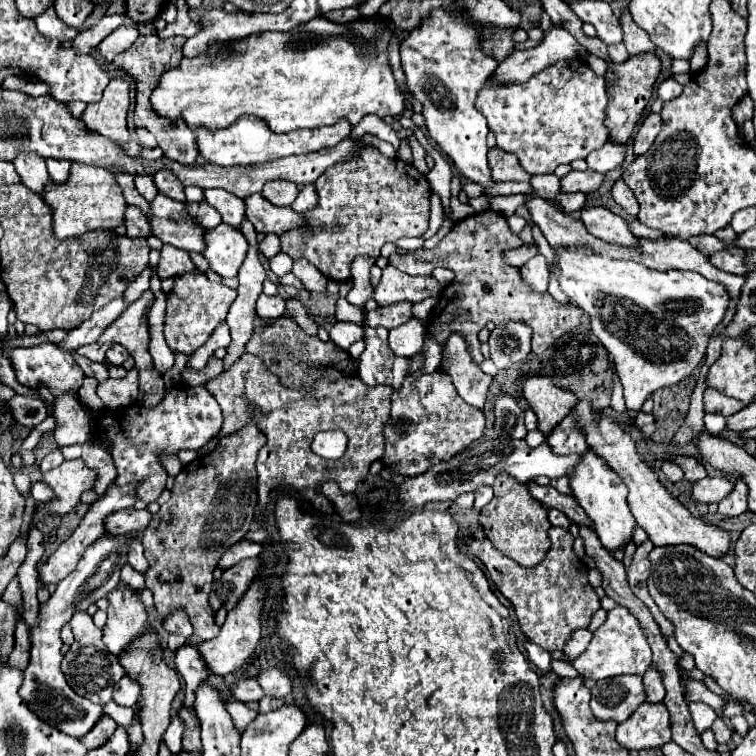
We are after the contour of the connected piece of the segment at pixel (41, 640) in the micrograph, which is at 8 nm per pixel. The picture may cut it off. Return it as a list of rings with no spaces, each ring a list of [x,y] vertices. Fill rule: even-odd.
[[[133,533],[125,535],[101,535],[95,543],[91,543],[81,561],[77,563],[75,571],[65,577],[59,585],[57,591],[51,595],[51,599],[41,605],[41,623],[31,631],[31,661],[25,669],[25,683],[21,685],[21,697],[29,703],[35,715],[45,719],[47,723],[53,723],[53,727],[65,731],[67,735],[83,737],[89,733],[95,723],[103,717],[103,707],[91,703],[89,699],[81,699],[65,681],[59,665],[61,665],[61,637],[59,631],[65,623],[69,623],[73,611],[77,607],[87,609],[93,605],[97,599],[105,597],[115,583],[119,581],[121,569],[127,565],[127,555],[131,551],[131,539]]]

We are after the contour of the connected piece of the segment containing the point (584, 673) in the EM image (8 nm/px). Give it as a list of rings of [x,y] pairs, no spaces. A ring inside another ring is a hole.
[[[617,605],[609,611],[607,621],[593,633],[589,647],[571,663],[577,673],[585,679],[607,679],[615,675],[643,675],[651,665],[651,647],[639,621],[627,611],[627,607]]]

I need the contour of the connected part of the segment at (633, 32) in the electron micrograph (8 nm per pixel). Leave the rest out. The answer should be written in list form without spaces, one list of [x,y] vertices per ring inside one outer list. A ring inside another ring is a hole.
[[[627,9],[621,11],[619,21],[621,21],[621,29],[623,29],[623,43],[625,43],[627,51],[629,51],[629,55],[639,55],[639,53],[647,53],[647,51],[653,53],[655,51],[653,43],[649,43],[649,35],[645,35],[645,31],[641,31],[633,23]]]

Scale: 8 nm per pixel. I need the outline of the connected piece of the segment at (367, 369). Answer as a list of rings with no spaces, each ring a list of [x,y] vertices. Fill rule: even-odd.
[[[365,327],[365,351],[359,357],[359,379],[367,387],[389,385],[393,383],[393,351],[387,343],[387,329],[383,327]]]

